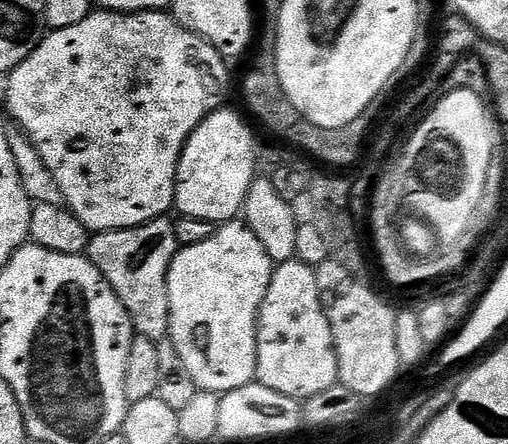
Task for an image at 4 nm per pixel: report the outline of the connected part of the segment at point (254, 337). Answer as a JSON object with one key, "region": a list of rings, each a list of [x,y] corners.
{"region":[[[227,222],[217,230],[211,231],[207,240],[198,240],[195,244],[183,247],[175,256],[170,273],[168,274],[168,302],[170,303],[170,330],[168,340],[171,340],[173,351],[177,352],[178,357],[184,362],[184,366],[188,366],[188,374],[192,374],[192,378],[196,381],[199,389],[203,392],[216,392],[225,394],[228,392],[236,392],[245,389],[249,380],[253,381],[258,374],[258,312],[262,309],[264,302],[264,294],[268,294],[268,286],[270,279],[276,267],[271,260],[268,250],[264,250],[264,246],[260,246],[260,238],[256,238],[256,234],[252,234],[252,230],[245,222]]]}

